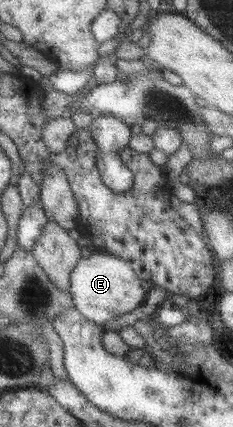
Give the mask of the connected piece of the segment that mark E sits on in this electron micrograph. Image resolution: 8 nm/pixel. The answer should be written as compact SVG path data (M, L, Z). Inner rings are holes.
M95 253L89 258L83 258L74 269L72 280L76 307L85 314L85 317L103 327L139 309L146 303L149 295L133 262L109 253L107 255Z

